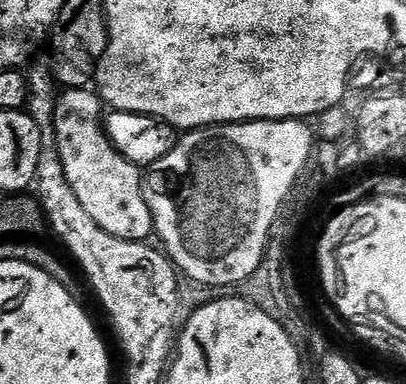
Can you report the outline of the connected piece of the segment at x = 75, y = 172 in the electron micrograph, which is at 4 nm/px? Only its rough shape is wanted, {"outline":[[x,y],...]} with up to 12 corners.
{"outline":[[92,89],[56,95],[63,172],[103,232],[154,229],[142,171],[113,147]]}

